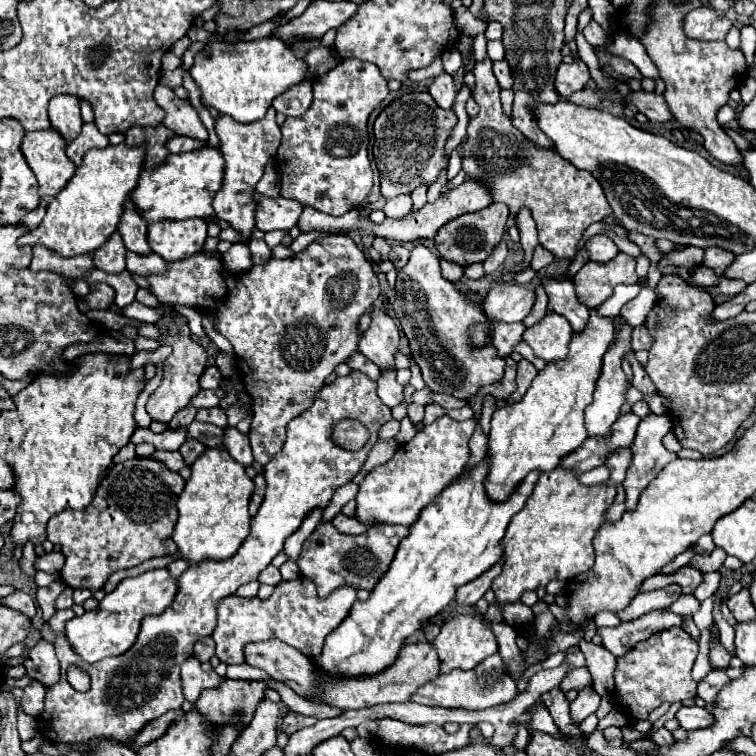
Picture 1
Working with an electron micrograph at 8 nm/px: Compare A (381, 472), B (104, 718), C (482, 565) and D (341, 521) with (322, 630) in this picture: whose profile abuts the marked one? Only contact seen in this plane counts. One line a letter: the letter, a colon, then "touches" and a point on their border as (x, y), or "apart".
A: apart
B: touches (216, 612)
C: touches (333, 630)
D: apart

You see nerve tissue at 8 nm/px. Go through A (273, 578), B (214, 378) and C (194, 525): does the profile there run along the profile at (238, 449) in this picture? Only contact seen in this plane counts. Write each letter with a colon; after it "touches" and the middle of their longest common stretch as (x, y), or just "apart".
A: apart
B: apart
C: touches (232, 457)

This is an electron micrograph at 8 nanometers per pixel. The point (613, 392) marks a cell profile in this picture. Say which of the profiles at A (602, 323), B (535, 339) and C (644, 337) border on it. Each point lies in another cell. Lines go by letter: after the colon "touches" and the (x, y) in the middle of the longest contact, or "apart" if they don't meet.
A: touches (592, 393)
B: apart
C: touches (630, 339)

